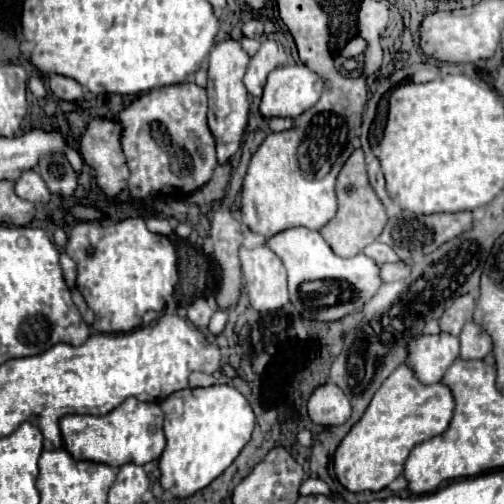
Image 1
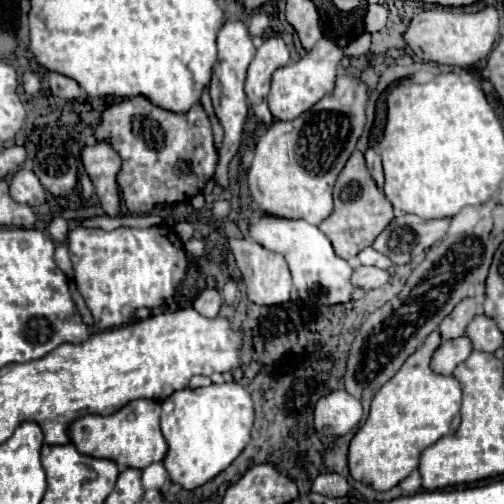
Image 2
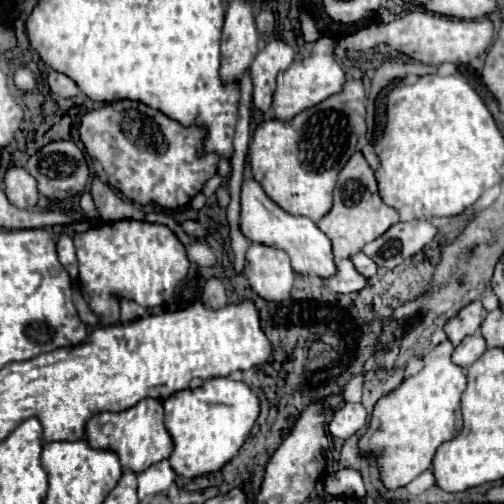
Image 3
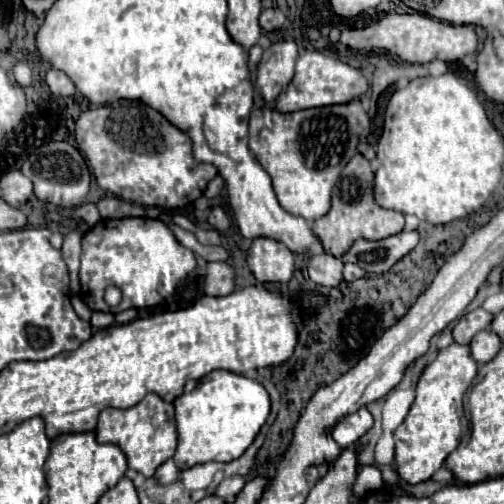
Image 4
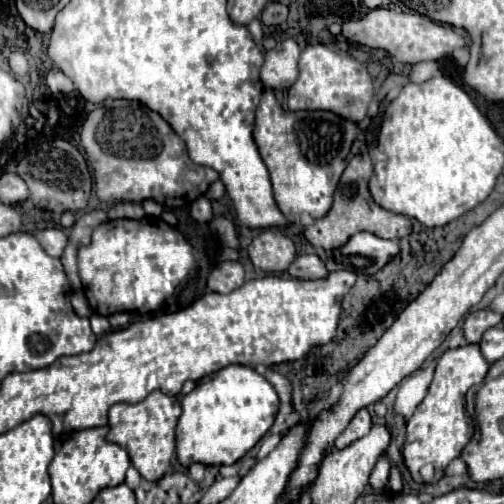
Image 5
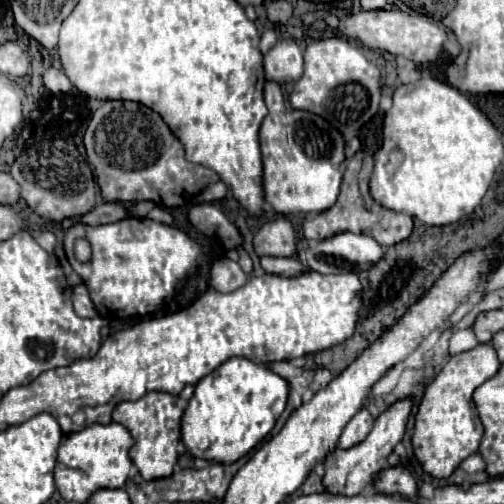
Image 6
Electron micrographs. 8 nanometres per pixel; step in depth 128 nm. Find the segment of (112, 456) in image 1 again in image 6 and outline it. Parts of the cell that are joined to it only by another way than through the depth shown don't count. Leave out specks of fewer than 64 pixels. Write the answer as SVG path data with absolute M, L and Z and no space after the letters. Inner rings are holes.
M148 392L140 400L120 402L114 408L112 420L126 426L132 432L136 444L132 446L130 458L144 480L166 478L172 474L172 468L178 460L180 420L182 420L182 410L178 408L178 396L166 394L166 392Z

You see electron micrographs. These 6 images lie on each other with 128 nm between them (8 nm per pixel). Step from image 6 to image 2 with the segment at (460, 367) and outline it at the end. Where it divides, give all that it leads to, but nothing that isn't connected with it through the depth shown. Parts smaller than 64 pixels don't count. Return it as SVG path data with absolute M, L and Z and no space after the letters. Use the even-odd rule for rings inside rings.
M432 332L424 348L418 348L404 362L404 368L374 396L368 420L350 442L348 466L354 480L368 482L380 492L390 490L418 468L420 456L428 446L454 432L454 418L458 420L460 416L462 384L454 376L444 376L430 368L440 344L440 332Z

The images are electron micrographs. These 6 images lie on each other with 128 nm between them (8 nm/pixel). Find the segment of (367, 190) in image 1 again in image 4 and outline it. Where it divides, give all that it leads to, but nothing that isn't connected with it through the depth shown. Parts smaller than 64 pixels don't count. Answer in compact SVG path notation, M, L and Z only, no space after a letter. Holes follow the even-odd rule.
M356 154L340 174L340 180L332 192L330 212L312 224L312 232L322 242L324 252L340 258L358 238L382 240L404 230L404 214L386 210L374 202L372 180L374 180L374 172L372 172L370 162L362 154Z

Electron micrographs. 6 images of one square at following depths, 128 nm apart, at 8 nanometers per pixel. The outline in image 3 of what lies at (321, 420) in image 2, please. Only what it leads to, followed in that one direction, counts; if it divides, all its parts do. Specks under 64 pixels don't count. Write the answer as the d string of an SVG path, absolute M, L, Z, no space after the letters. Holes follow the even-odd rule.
M346 402L344 408L338 410L336 416L332 418L328 430L330 430L330 434L334 434L334 438L348 440L350 436L354 436L358 430L362 430L366 426L366 420L368 420L368 412L362 404Z

